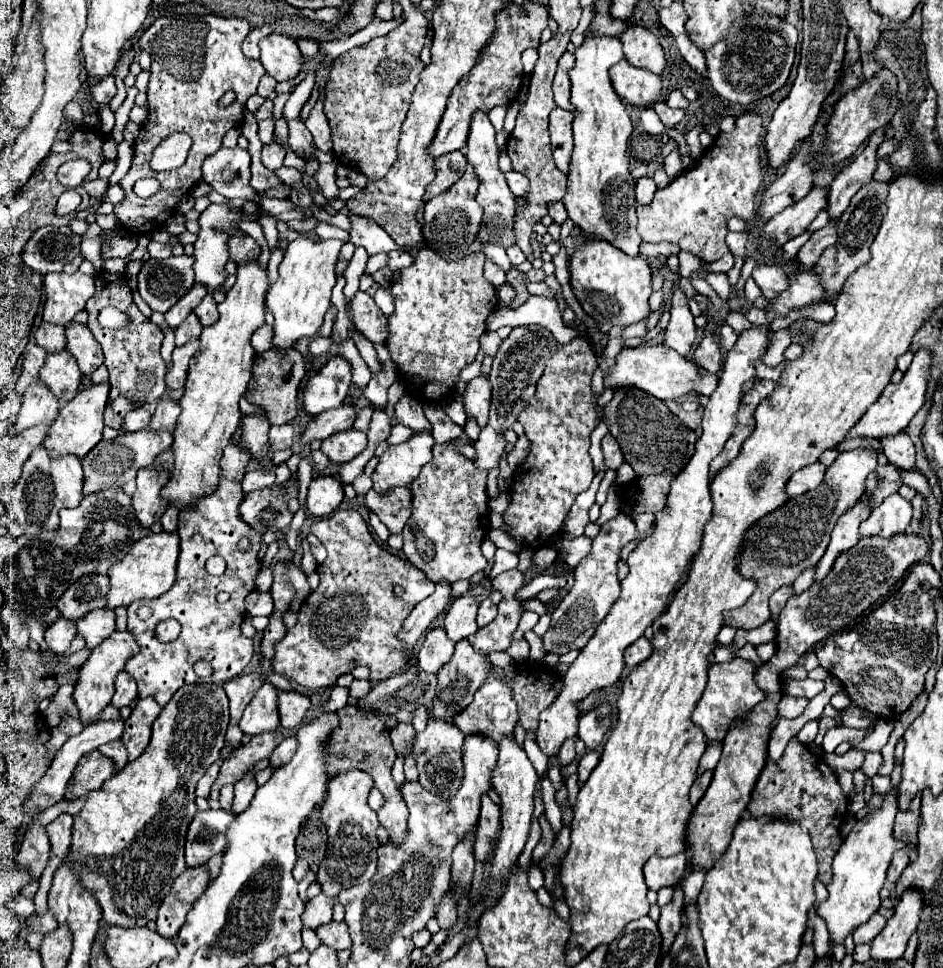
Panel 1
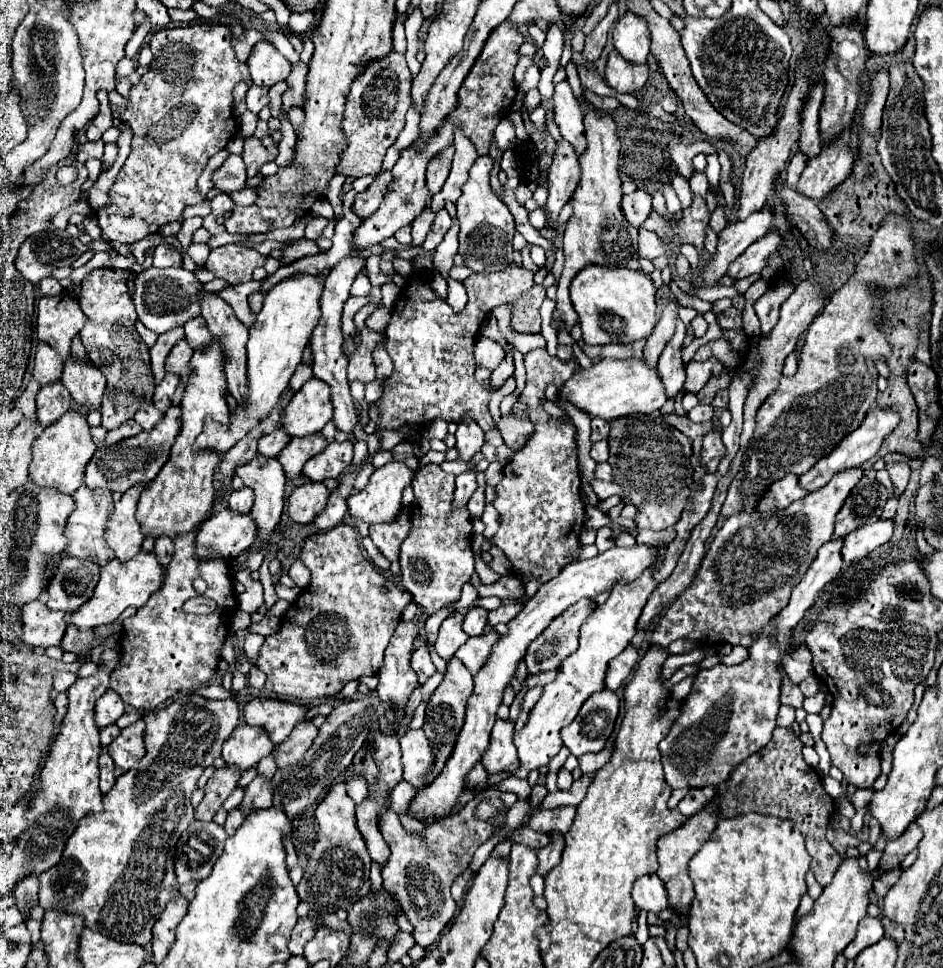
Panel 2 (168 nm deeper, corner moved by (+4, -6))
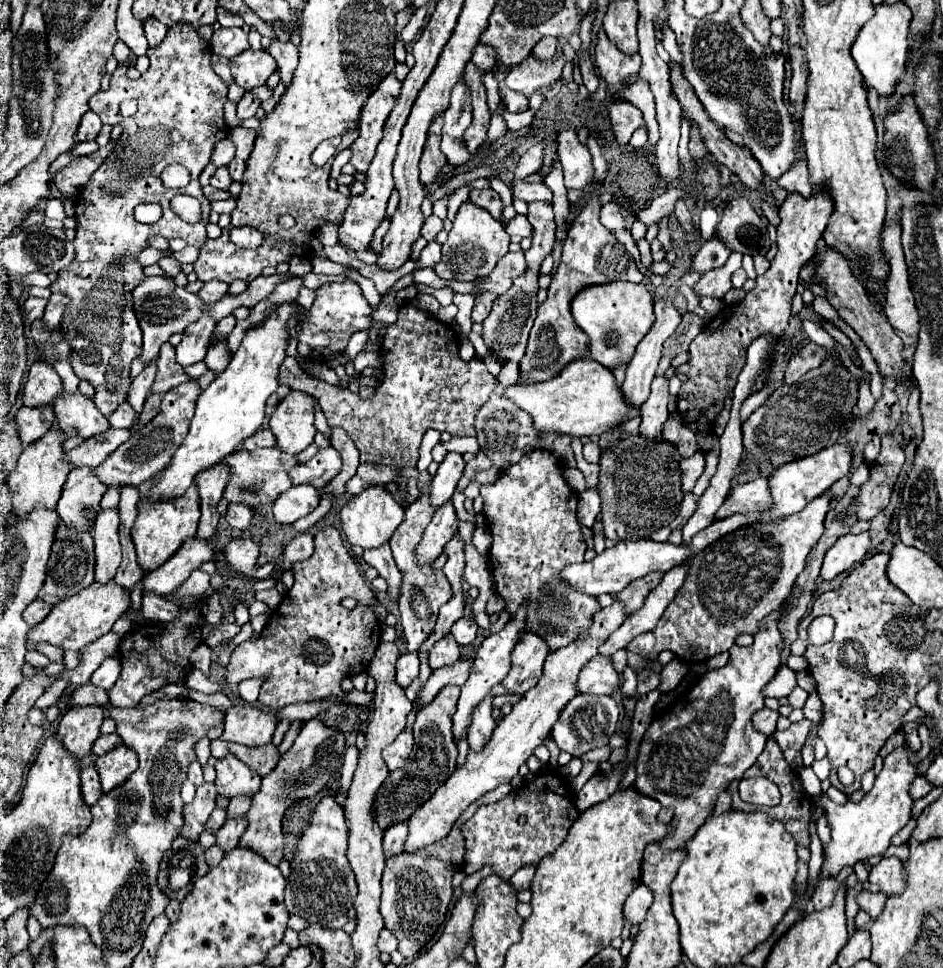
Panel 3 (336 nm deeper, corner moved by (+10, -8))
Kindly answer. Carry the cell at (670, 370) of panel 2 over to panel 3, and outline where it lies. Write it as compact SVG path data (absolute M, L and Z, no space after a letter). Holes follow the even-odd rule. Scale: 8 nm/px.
M657 376L651 384L651 394L647 402L641 406L641 424L639 424L641 436L653 440L661 434L663 424L669 418L667 402L669 402L669 380L665 376Z

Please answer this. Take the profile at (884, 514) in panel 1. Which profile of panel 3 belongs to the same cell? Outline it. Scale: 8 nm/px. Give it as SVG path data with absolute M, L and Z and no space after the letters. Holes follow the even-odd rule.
M861 532L861 534L855 534L855 536L853 534L841 536L835 542L835 546L825 552L819 578L821 580L833 580L841 572L853 568L857 562L861 562L865 558L869 544L871 544L869 532Z

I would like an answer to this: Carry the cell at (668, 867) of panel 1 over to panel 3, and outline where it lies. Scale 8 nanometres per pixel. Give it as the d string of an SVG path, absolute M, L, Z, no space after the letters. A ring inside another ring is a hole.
M643 884L635 888L635 892L625 900L625 906L623 906L623 916L625 920L635 926L635 924L641 924L649 906L653 902L653 892L647 890Z

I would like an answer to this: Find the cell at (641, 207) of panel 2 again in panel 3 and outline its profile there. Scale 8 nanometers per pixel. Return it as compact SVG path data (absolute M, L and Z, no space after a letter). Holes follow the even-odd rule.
M607 202L607 204L601 206L601 224L609 230L625 228L625 216L619 214L619 204L617 202Z

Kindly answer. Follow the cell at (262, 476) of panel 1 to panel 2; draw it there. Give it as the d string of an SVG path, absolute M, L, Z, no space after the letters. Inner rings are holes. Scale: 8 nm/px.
M243 486L241 490L235 490L229 496L229 508L235 512L249 512L253 506L253 490L249 486Z

